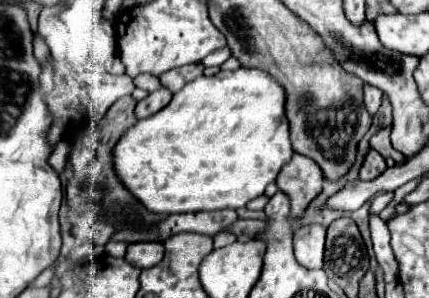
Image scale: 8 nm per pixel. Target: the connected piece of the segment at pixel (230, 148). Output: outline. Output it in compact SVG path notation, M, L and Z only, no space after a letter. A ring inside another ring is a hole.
M240 67L236 71L220 71L212 77L198 77L194 81L190 81L188 85L184 85L178 93L174 93L172 101L160 109L158 113L136 121L136 125L132 125L120 139L118 145L114 145L114 153L112 153L112 161L114 161L114 171L118 173L120 181L124 183L124 187L152 213L164 213L164 215L172 215L172 213L196 213L196 211L218 211L218 209L240 209L246 207L248 201L252 201L254 197L262 195L266 185L272 183L282 165L292 157L292 147L290 147L290 137L288 137L288 119L284 117L284 91L282 85L278 85L272 77L268 77L268 73L260 71L260 69L246 69Z

